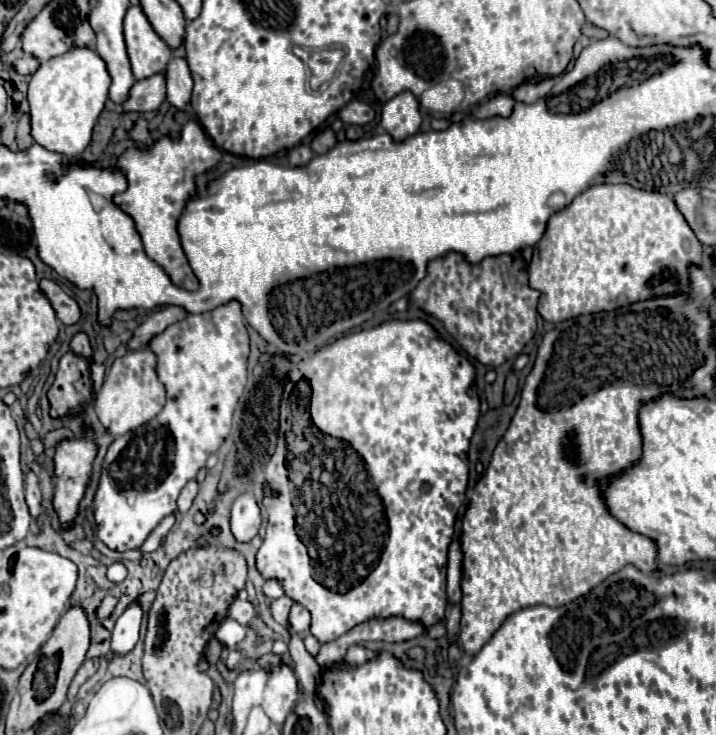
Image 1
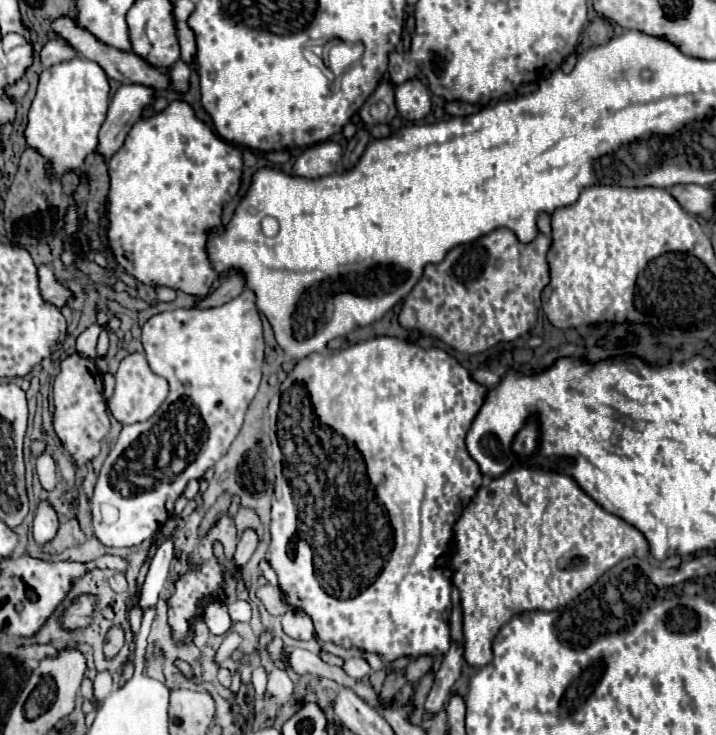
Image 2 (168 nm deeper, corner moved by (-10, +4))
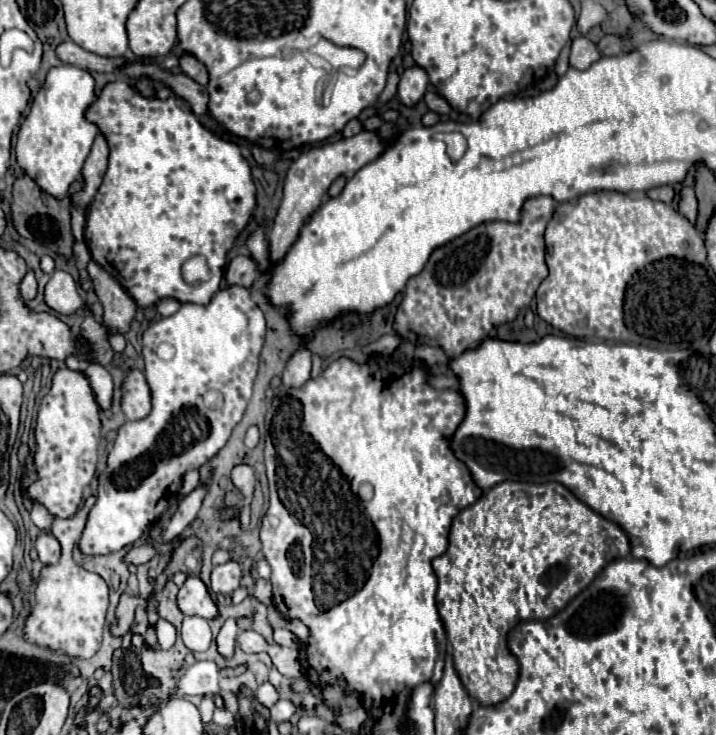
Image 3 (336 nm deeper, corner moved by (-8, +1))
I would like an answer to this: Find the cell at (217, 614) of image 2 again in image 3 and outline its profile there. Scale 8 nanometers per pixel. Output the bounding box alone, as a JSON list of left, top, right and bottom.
[177,575,217,619]

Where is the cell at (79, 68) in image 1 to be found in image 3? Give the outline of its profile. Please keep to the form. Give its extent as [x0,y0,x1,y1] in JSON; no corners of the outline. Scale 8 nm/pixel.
[15,65,99,197]

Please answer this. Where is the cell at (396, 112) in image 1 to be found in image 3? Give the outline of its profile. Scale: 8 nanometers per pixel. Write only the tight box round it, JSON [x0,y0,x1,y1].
[399,65,429,107]

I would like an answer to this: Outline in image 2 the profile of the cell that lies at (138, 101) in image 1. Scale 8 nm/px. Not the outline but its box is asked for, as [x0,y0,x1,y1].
[97,84,157,160]

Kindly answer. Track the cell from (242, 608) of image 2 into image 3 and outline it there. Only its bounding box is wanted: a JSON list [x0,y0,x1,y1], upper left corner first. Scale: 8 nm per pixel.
[215,619,237,659]

